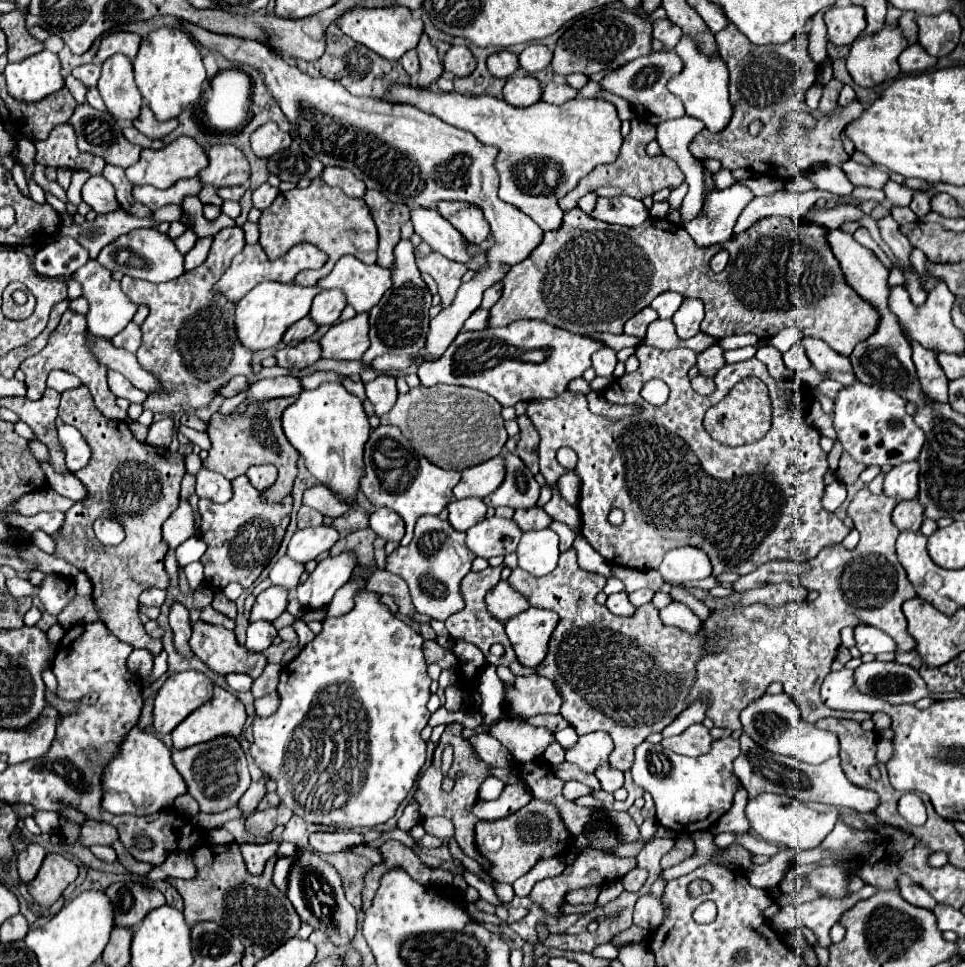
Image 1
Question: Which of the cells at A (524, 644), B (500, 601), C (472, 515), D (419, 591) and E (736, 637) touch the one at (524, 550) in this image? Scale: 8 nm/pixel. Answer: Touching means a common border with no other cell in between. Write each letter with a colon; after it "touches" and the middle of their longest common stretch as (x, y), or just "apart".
A: apart
B: apart
C: apart
D: apart
E: touches (541, 575)

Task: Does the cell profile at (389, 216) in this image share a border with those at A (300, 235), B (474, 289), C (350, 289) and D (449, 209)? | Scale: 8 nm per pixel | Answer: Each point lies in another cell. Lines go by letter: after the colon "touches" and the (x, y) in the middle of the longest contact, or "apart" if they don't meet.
A: touches (375, 226)
B: touches (388, 198)
C: touches (383, 267)
D: apart

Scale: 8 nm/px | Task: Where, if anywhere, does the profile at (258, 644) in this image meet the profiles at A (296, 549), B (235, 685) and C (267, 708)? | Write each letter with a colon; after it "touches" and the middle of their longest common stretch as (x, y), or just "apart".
A: apart
B: apart
C: apart

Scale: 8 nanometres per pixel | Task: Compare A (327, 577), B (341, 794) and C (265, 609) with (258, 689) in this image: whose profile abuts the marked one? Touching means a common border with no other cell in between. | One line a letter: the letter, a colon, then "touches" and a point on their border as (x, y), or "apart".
A: apart
B: touches (279, 678)
C: apart

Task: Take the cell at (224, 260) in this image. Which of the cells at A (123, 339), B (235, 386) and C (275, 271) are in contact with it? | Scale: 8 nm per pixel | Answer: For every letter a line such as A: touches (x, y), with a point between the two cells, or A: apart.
A: touches (141, 339)
B: touches (228, 380)
C: touches (222, 275)

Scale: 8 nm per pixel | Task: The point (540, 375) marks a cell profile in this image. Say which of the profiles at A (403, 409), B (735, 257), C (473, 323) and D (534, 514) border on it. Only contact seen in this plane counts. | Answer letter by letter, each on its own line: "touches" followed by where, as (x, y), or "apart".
A: touches (481, 391)
B: touches (541, 320)
C: touches (476, 330)
D: apart

